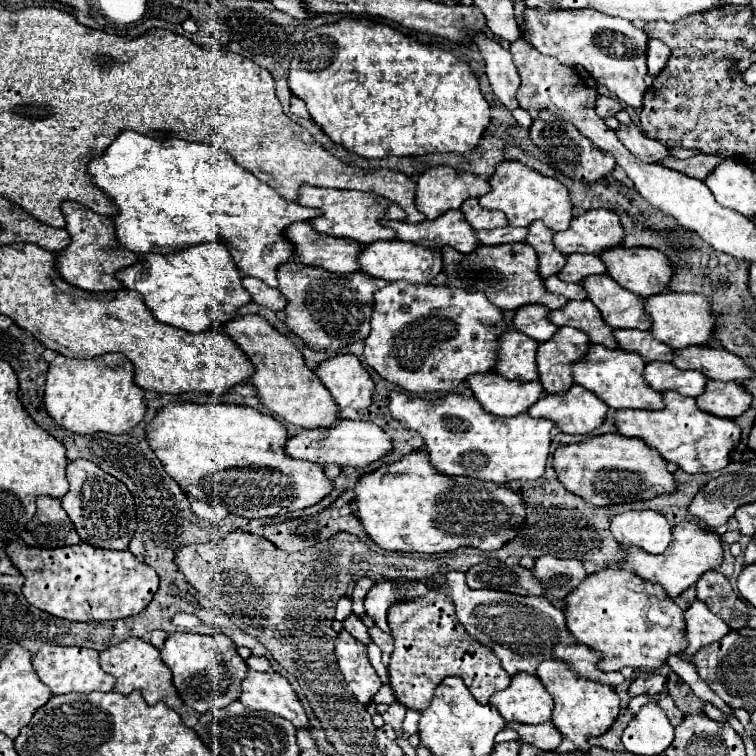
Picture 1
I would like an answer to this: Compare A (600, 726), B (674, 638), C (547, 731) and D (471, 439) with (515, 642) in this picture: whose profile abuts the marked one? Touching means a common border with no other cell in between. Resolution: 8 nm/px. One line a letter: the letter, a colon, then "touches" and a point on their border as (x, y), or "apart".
A: touches (573, 672)
B: touches (586, 646)
C: apart
D: apart

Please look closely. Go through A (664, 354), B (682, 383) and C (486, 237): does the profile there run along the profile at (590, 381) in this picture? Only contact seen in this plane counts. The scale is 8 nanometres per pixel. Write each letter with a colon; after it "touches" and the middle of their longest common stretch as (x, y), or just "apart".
A: touches (633, 352)
B: touches (647, 382)
C: apart

